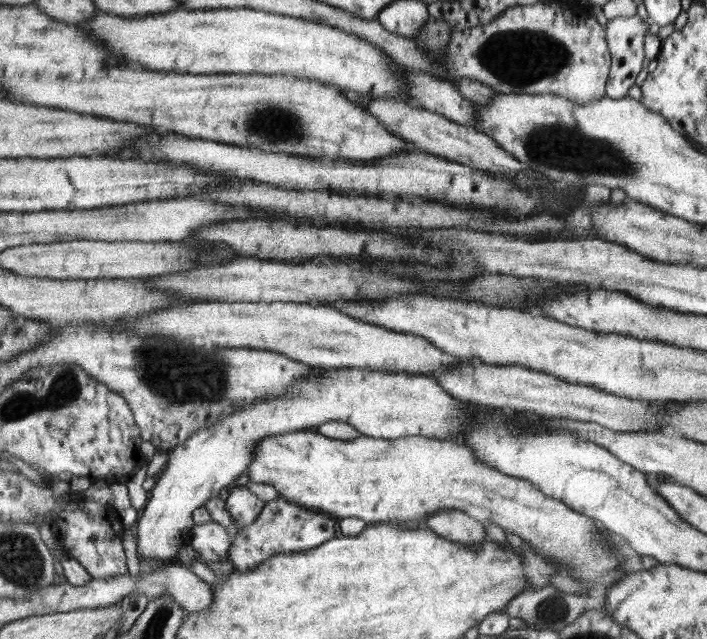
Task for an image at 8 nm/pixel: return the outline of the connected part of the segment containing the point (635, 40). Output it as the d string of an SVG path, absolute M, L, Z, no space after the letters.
M639 15L629 16L630 18L614 18L606 26L606 42L611 54L611 67L609 70L608 80L606 81L606 97L613 100L619 100L628 96L628 91L638 74L642 70L644 62L644 39L648 32L649 24L644 22Z

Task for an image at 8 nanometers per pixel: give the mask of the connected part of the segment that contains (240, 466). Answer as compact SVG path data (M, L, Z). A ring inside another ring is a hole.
M314 367L313 374L307 374L301 382L293 384L291 388L287 388L286 392L283 392L280 396L273 396L273 398L267 398L266 400L259 400L259 402L253 402L252 404L245 404L241 408L237 408L233 414L229 414L216 422L211 424L208 428L201 428L195 432L194 436L186 441L182 442L178 447L175 447L172 450L169 450L168 462L163 470L156 477L157 484L149 492L149 498L146 502L145 509L140 512L138 518L136 529L134 529L134 535L137 542L137 555L141 562L149 560L149 562L155 562L155 564L164 564L164 562L170 562L180 546L190 538L190 528L194 526L193 512L197 508L205 506L209 500L213 498L218 498L219 492L222 488L231 488L235 486L237 478L245 471L249 470L250 464L254 460L254 450L258 446L258 441L262 441L268 436L280 436L287 432L299 431L302 429L311 430L316 428L318 425L333 422L342 422L351 424L357 431L361 432L361 435L368 436L371 438L382 438L382 439L400 439L402 437L408 436L424 436L434 439L455 439L457 436L462 436L461 432L466 432L468 429L471 429L476 423L477 418L475 418L475 412L477 411L476 405L467 401L459 400L457 397L450 396L450 393L447 393L444 388L439 384L439 382L428 376L412 376L405 373L392 373L392 372L378 372L377 370L368 370L361 368L321 368Z

